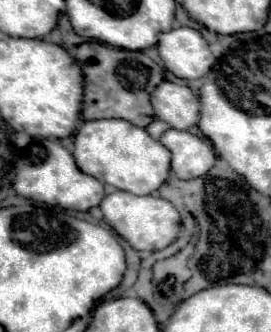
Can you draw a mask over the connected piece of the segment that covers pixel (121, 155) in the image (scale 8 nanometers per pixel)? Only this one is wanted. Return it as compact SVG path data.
M89 120L89 122L83 122L83 126L75 134L73 158L79 166L79 170L83 170L85 174L99 178L99 182L103 182L103 184L111 184L119 190L131 192L135 196L147 196L147 194L157 192L159 186L167 180L169 166L171 166L171 152L159 140L151 138L147 134L147 130L143 130L139 126L131 126L131 122L127 122L127 120Z

